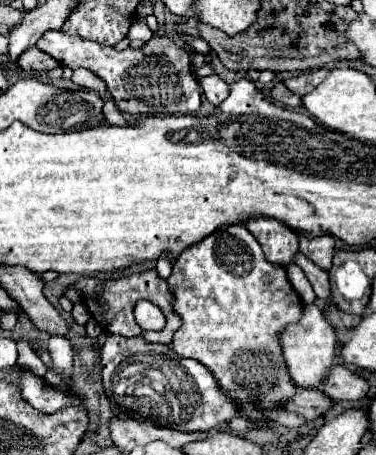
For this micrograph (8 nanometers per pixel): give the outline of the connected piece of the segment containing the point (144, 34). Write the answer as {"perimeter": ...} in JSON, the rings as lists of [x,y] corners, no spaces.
{"perimeter":[[[135,19],[135,21],[133,21],[133,25],[129,27],[129,33],[127,33],[127,39],[129,39],[129,41],[131,41],[131,39],[149,41],[151,37],[153,37],[153,33],[151,33],[151,29],[147,27],[145,19]]]}

